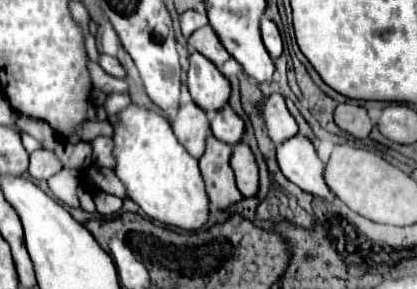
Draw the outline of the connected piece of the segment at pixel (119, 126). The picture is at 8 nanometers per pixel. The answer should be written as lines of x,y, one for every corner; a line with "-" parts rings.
130,104
126,110
122,110
120,120
114,122
114,156
116,156
116,174
126,184
130,198
150,216
152,220
158,220
166,226
176,226
188,232
200,230
208,222
210,212
210,200
204,190
204,180
198,170
198,160
194,160
190,154
186,154
184,146
176,142
176,136
168,124
166,118
160,114
146,110
142,106

